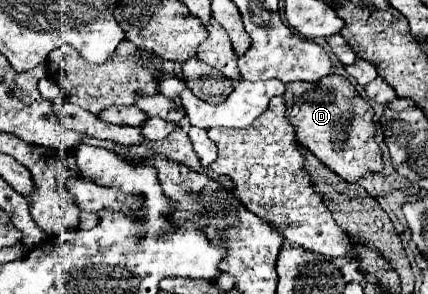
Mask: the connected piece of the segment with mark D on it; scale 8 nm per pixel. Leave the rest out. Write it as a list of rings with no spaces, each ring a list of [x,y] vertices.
[[[328,75],[318,83],[288,83],[284,101],[286,119],[294,125],[298,143],[344,181],[358,183],[366,173],[382,171],[382,153],[374,139],[374,109],[346,77]]]

